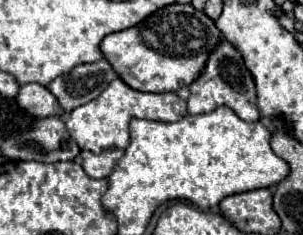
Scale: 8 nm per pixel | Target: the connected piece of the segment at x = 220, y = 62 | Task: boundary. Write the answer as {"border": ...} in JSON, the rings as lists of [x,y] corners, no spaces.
{"border":[[[220,39],[216,49],[210,53],[200,77],[192,81],[190,85],[190,97],[188,97],[188,113],[190,115],[202,115],[210,113],[216,107],[230,107],[240,119],[244,121],[260,121],[260,111],[256,105],[256,87],[250,71],[246,71],[246,65],[242,63],[242,55],[238,55],[238,49],[228,41]]]}

